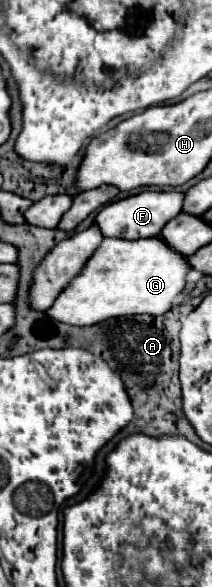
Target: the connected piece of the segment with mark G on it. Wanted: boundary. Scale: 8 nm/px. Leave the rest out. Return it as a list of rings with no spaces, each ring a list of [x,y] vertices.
[[[107,237],[99,245],[99,251],[87,261],[87,267],[69,283],[69,287],[55,299],[47,311],[61,323],[91,325],[109,317],[127,315],[163,315],[175,307],[177,297],[187,285],[187,273],[191,271],[189,257],[175,251],[163,237],[147,239],[119,239]]]

